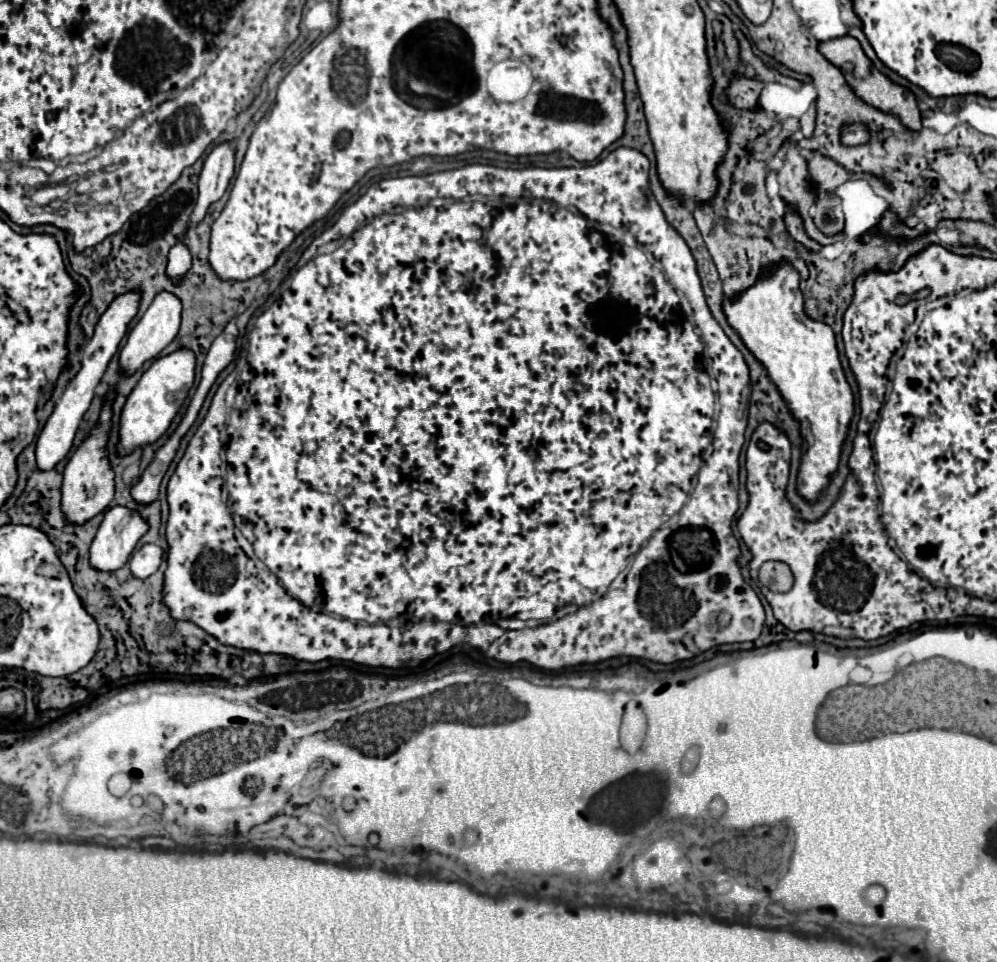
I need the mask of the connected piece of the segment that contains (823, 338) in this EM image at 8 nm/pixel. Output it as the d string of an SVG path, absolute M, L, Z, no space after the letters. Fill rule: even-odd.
M778 261L774 269L764 265L752 287L722 299L722 311L744 345L766 367L768 377L776 383L792 415L802 425L804 445L798 491L806 499L816 499L838 467L842 441L854 413L854 397L838 359L834 333L826 323L806 315L800 273L790 261Z

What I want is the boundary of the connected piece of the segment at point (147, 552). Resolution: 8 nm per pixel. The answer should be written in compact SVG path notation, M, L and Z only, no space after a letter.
M150 543L150 545L140 547L136 553L132 553L134 559L130 557L130 561L128 561L128 565L132 569L132 575L138 577L138 579L150 577L152 573L158 571L158 567L162 563L162 555L164 555L164 551L156 543Z

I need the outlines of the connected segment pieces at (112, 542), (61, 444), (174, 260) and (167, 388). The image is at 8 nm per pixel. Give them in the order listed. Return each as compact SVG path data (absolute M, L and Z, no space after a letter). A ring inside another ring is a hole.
M122 505L106 509L90 545L90 565L100 571L120 569L148 529L148 521L138 511L132 513L132 509Z
M130 289L130 291L122 293L122 295L116 295L112 299L112 303L108 305L108 309L98 319L96 327L94 327L94 335L92 335L92 339L88 341L88 345L86 345L86 349L82 353L80 371L66 385L66 389L62 393L62 399L54 407L50 419L46 421L42 433L40 433L38 441L36 441L36 463L38 463L40 469L52 469L52 465L56 465L58 461L62 461L68 455L68 451L72 447L72 441L74 441L74 435L76 435L76 429L78 429L78 425L80 425L80 421L82 421L82 417L84 417L84 413L90 407L90 401L94 397L96 385L100 383L110 359L118 351L118 345L120 345L122 337L126 335L130 321L136 317L140 301L142 301L142 291L140 289Z
M184 243L174 245L172 251L168 253L168 267L166 267L166 273L170 275L170 279L178 281L190 269L190 261L192 257L190 257L188 247Z
M180 347L170 355L158 357L150 365L150 369L144 371L120 415L120 443L118 443L120 455L130 453L134 447L154 443L166 433L180 405L188 397L188 391L194 385L194 369L196 369L196 355L188 347Z

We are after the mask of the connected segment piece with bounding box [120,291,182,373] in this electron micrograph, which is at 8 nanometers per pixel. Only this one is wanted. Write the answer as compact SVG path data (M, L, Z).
M160 291L148 311L142 315L138 325L130 331L128 341L124 349L120 351L120 365L126 373L134 373L144 361L150 361L160 355L160 351L176 337L180 327L180 313L182 313L182 301L176 295L170 295L170 291Z

